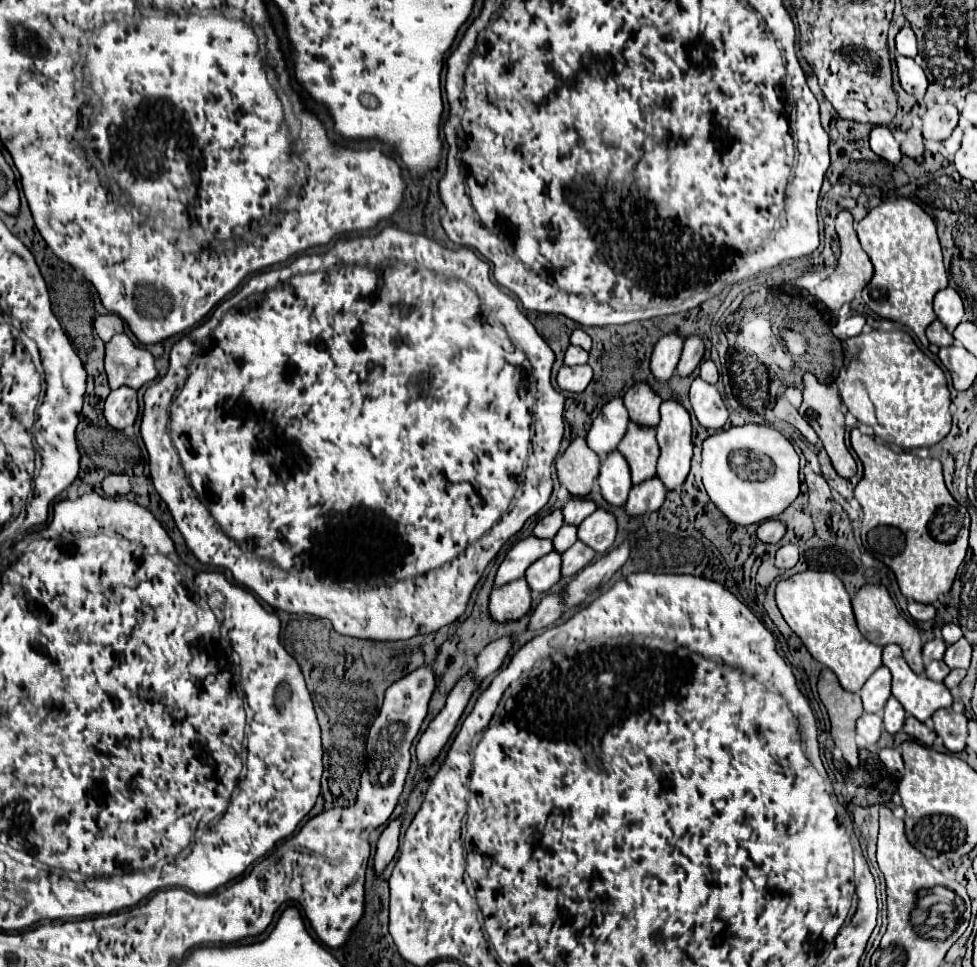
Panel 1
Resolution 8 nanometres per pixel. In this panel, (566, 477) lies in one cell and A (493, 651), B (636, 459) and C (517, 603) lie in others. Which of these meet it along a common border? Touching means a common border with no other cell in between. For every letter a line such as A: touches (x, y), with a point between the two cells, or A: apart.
A: apart
B: apart
C: apart

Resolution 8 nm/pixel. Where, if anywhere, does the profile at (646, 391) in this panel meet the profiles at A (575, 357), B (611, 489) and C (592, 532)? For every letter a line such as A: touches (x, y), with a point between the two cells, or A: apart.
A: apart
B: apart
C: apart

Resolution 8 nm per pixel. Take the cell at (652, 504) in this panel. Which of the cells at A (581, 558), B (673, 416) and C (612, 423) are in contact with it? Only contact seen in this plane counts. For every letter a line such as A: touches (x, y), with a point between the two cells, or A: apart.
A: apart
B: touches (662, 482)
C: apart

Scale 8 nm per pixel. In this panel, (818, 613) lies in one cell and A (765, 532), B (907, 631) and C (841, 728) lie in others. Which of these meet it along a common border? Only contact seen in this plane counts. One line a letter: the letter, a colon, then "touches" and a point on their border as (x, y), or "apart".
A: apart
B: touches (859, 629)
C: touches (838, 680)

